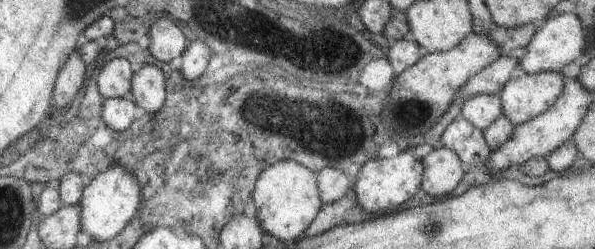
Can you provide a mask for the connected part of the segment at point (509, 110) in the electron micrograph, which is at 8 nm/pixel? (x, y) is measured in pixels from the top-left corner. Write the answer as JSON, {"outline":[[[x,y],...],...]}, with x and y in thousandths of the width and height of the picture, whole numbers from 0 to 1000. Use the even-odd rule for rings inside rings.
{"outline":[[[943,289],[884,293],[854,321],[837,373],[842,462],[864,506],[901,470],[941,382],[946,345]]]}

